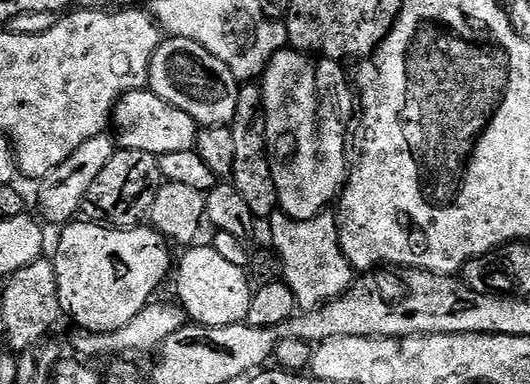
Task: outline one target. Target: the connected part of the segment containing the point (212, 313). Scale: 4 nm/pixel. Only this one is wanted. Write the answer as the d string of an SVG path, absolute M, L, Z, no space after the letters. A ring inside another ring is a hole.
M192 246L187 249L184 257L179 257L178 263L174 268L174 280L176 276L176 296L179 307L183 315L187 317L193 325L201 328L217 328L218 326L230 326L231 324L242 324L247 321L250 314L250 302L254 295L253 285L250 283L250 277L244 268L234 266L218 254L218 250L211 246Z

